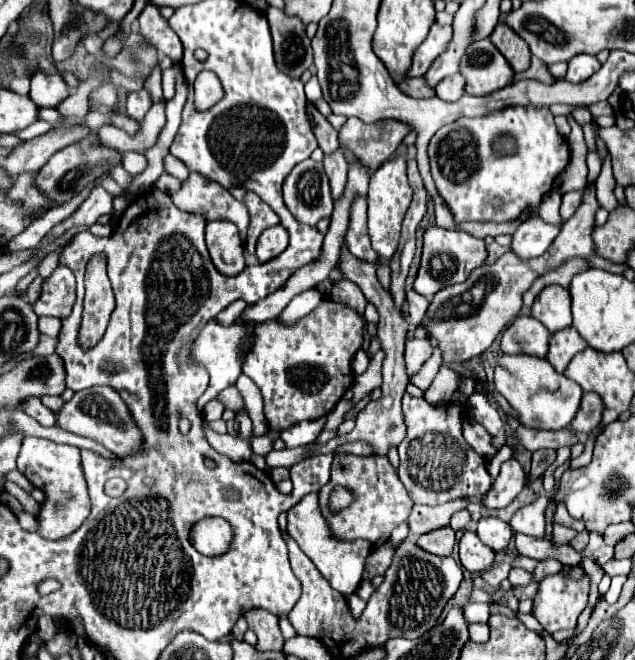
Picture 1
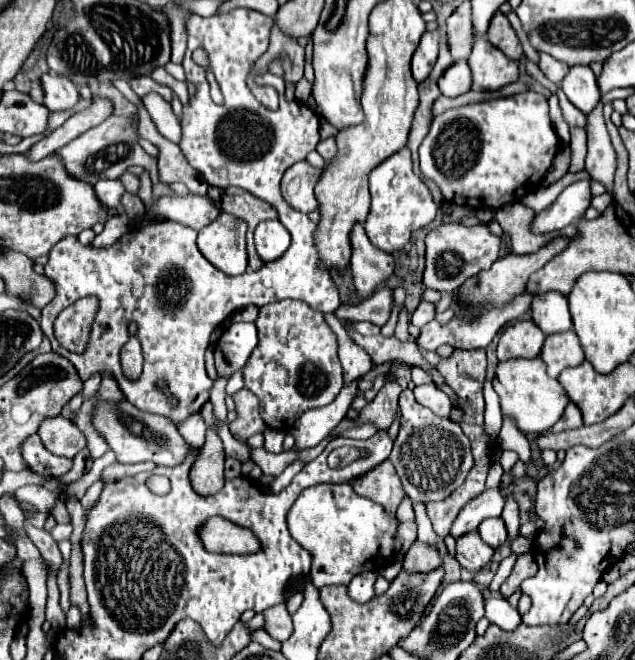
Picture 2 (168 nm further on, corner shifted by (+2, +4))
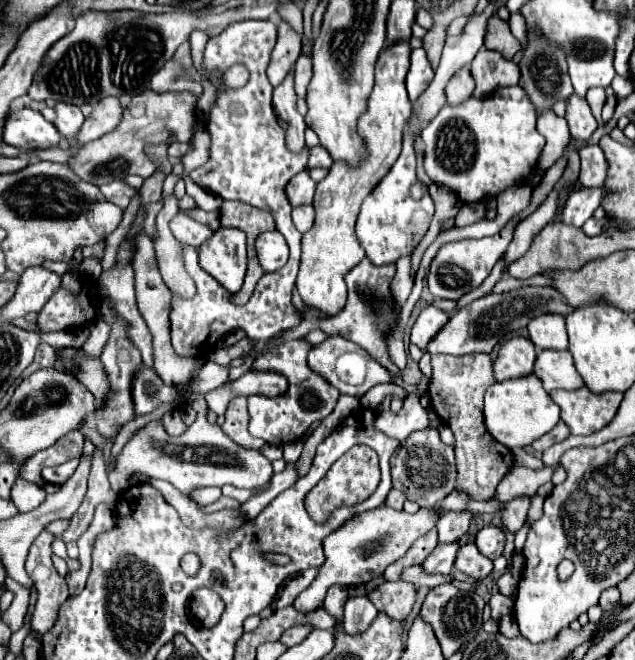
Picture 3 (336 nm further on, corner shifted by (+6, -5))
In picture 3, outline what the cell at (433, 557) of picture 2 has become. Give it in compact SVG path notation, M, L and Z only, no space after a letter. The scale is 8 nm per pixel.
M394 581L380 585L374 593L370 593L370 601L376 605L378 611L388 613L392 619L406 619L412 611L412 605L416 601L418 587L414 583L406 581Z

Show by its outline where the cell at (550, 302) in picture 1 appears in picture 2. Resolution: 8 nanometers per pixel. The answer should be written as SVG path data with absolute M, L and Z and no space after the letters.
M538 294L532 302L532 320L544 334L568 332L572 328L568 300L562 294Z

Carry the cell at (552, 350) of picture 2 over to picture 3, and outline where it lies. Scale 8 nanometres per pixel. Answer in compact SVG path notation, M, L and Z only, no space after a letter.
M540 351L534 363L534 373L540 377L548 393L552 389L578 389L584 385L572 363L570 351Z

